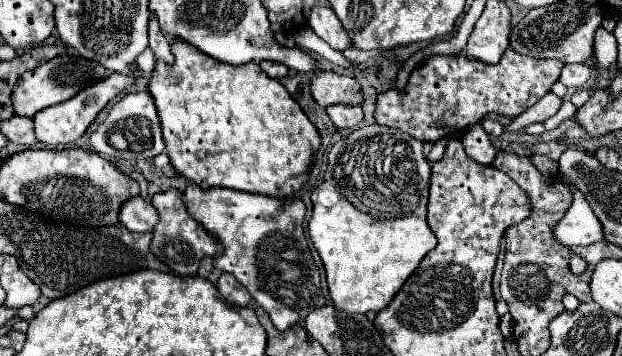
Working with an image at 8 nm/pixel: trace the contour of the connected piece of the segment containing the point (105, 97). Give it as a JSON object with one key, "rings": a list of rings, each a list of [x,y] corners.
{"rings":[[[111,75],[101,83],[95,83],[91,87],[87,87],[85,91],[81,91],[79,95],[75,95],[73,99],[69,99],[69,103],[59,103],[57,107],[47,107],[45,111],[39,111],[33,117],[35,123],[35,137],[39,143],[45,143],[49,147],[57,147],[57,145],[67,145],[77,141],[85,129],[91,125],[91,121],[97,117],[97,113],[117,95],[121,93],[125,87],[129,87],[135,79],[133,77],[125,77],[125,75]]]}

